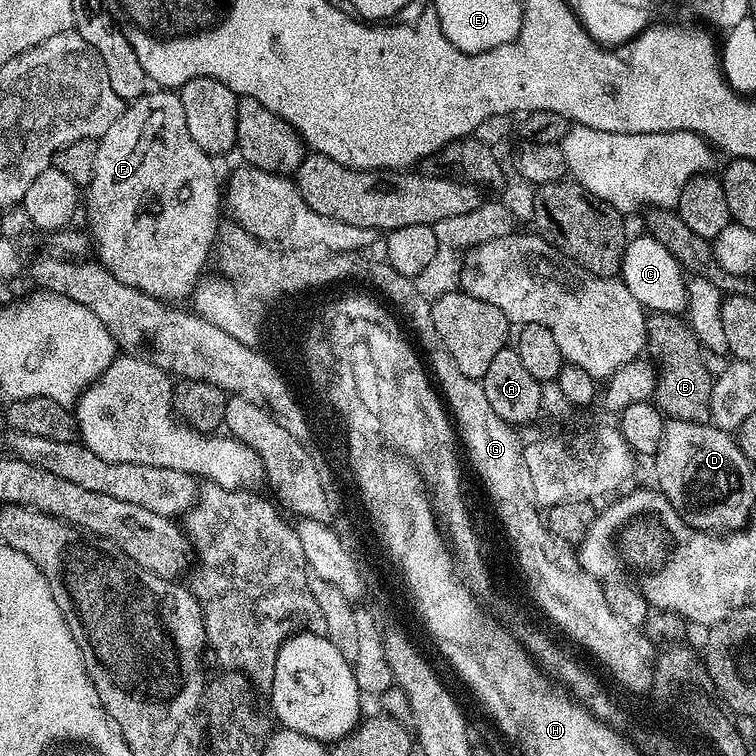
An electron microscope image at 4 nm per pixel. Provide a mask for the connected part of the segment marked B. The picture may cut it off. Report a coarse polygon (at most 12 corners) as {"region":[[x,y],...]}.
{"region":[[683,315],[647,317],[665,417],[707,424],[713,373]]}

